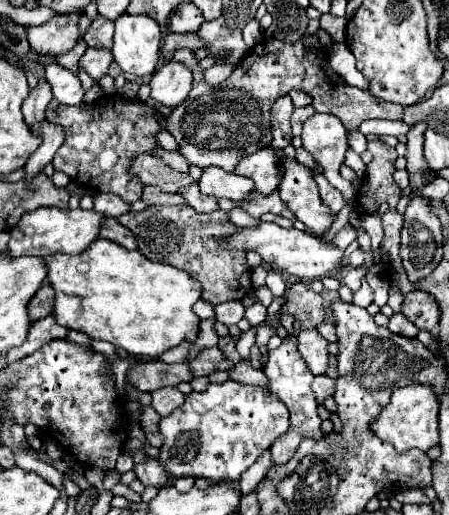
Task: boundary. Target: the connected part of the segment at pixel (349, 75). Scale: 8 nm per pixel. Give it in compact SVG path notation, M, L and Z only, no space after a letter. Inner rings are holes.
M337 43L337 45L331 47L331 51L329 51L329 65L331 65L331 69L333 69L337 75L341 75L349 85L359 87L359 89L363 89L363 91L369 89L369 87L367 87L367 79L357 71L357 67L355 67L355 57L353 57L353 53L349 51L349 47L347 47L345 43Z

